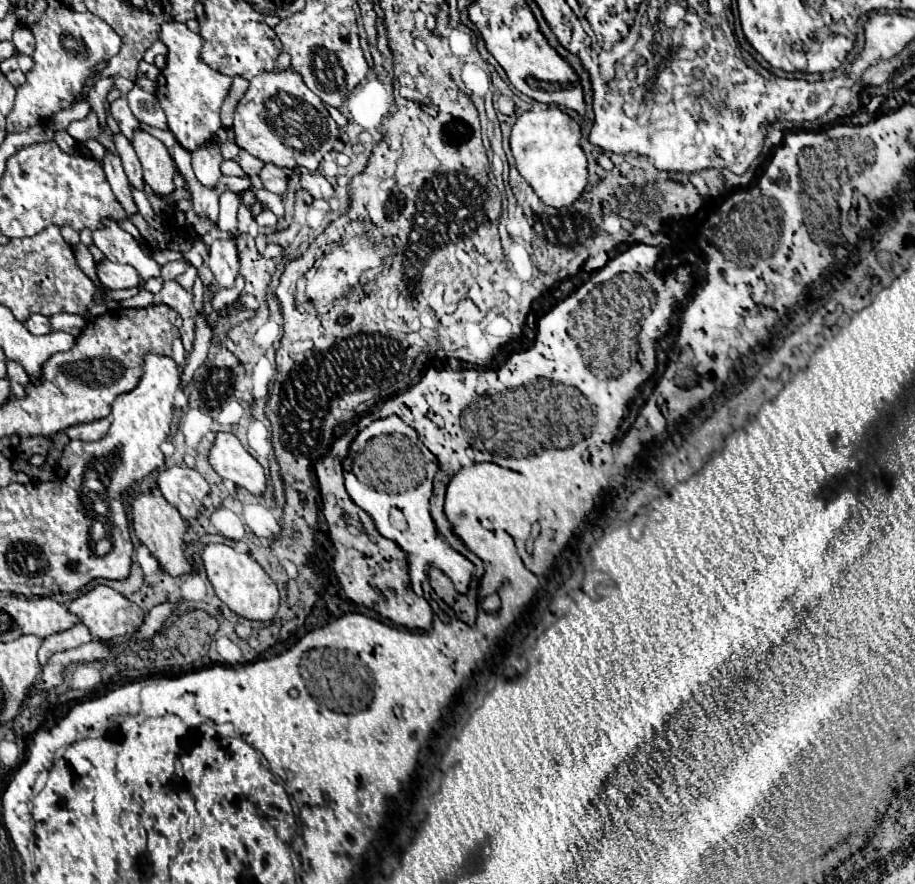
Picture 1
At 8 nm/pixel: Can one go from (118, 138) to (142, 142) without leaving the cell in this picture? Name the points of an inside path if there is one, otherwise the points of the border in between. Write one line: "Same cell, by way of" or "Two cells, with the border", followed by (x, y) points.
Two cells, with the border (130, 139), (131, 144), (133, 145), (133, 148), (135, 149), (135, 152), (137, 153), (138, 159), (140, 160), (142, 166), (144, 183)

